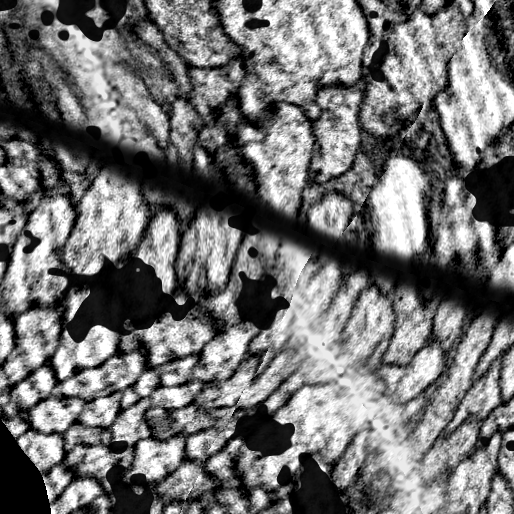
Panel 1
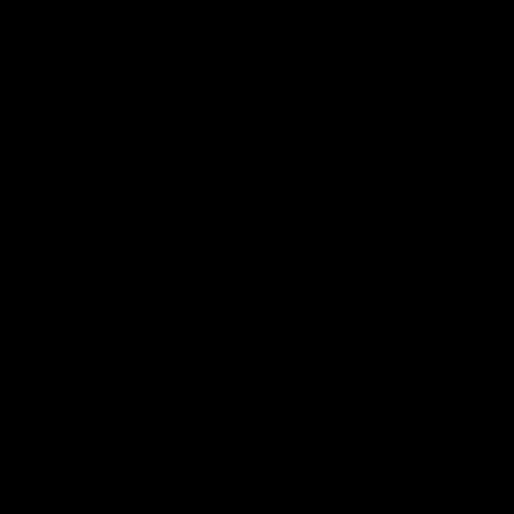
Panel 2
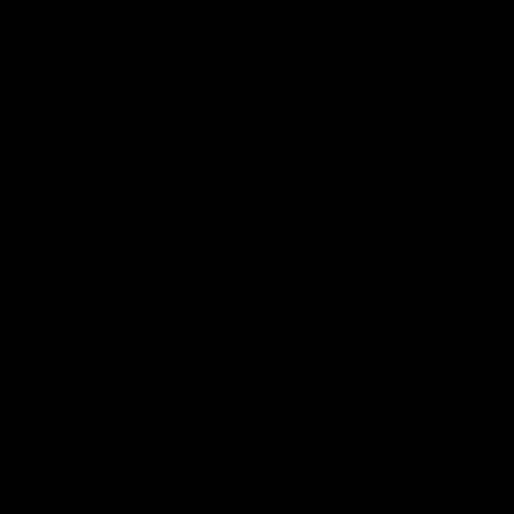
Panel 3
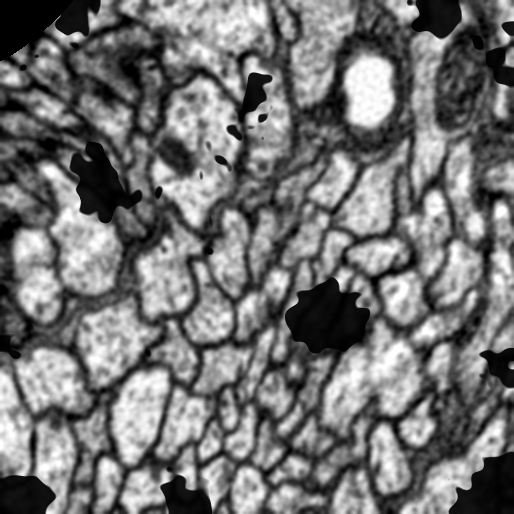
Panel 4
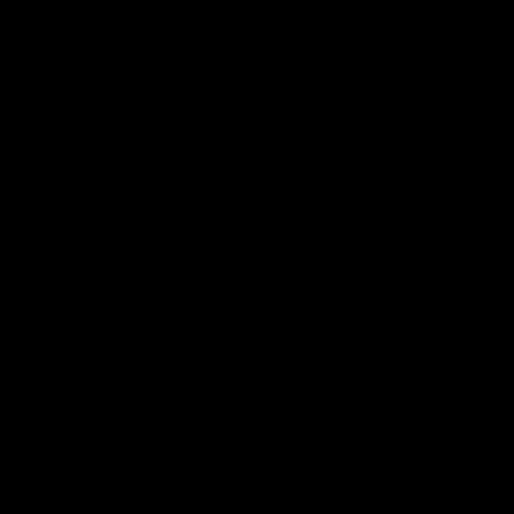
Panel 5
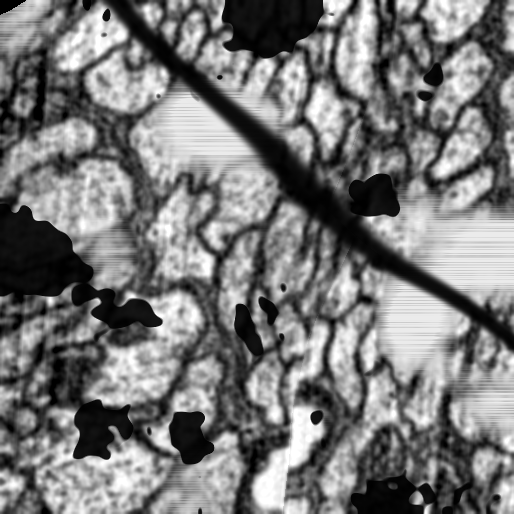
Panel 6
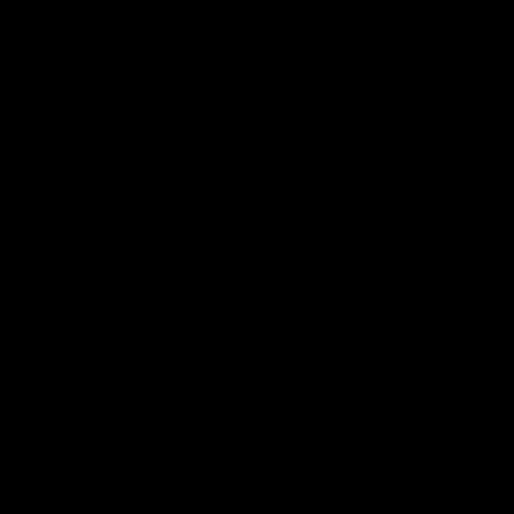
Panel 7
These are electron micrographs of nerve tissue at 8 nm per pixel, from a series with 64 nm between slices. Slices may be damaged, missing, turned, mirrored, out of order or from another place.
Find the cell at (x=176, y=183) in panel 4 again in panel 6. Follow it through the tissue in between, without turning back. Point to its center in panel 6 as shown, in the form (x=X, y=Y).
(x=146, y=341)

